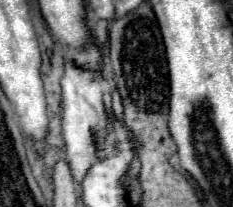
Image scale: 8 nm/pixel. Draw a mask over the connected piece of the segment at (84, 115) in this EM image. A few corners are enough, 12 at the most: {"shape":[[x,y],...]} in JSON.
{"shape":[[65,62],[65,160],[79,184],[107,124],[103,76]]}

